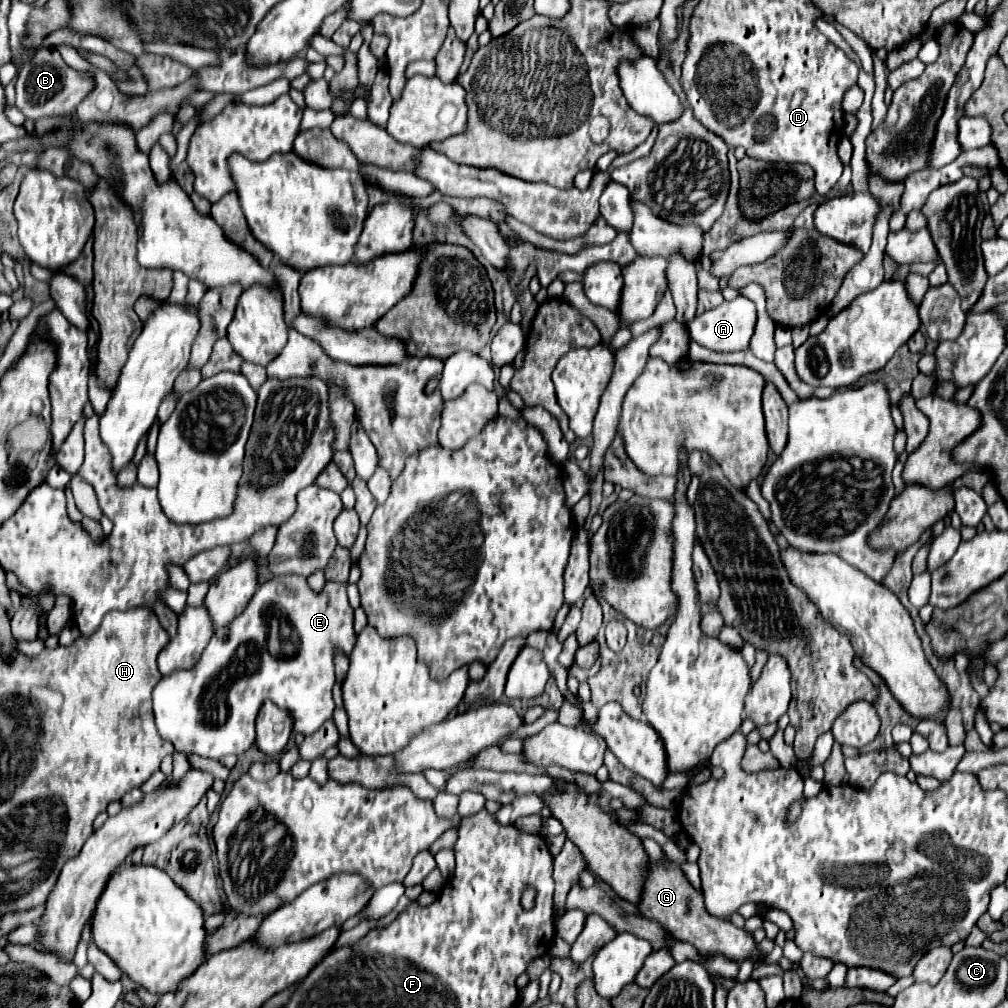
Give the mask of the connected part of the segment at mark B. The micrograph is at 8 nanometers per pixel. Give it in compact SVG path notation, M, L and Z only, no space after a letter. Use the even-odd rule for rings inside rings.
M42 48L34 54L34 58L22 66L16 78L16 108L30 120L50 118L50 116L72 116L78 102L90 90L90 78L86 74L78 74L72 70L54 48Z

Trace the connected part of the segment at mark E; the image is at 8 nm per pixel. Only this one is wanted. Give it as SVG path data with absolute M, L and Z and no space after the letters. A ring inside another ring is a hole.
M282 576L272 578L266 584L260 584L256 594L252 596L246 610L232 620L232 624L218 628L210 644L200 656L200 664L192 670L178 670L176 674L164 676L154 688L154 714L156 726L164 740L172 742L176 752L182 754L198 754L210 760L222 760L228 754L244 754L255 742L255 720L264 700L272 700L280 708L288 710L294 716L294 732L302 732L304 736L314 734L326 720L332 718L334 700L334 648L342 648L344 654L350 654L356 642L356 634L352 628L354 610L348 604L346 584L328 582L322 594L316 594L308 588L306 578L298 576ZM214 678L226 678L226 720L218 726L204 724L202 710L202 694L210 686Z

